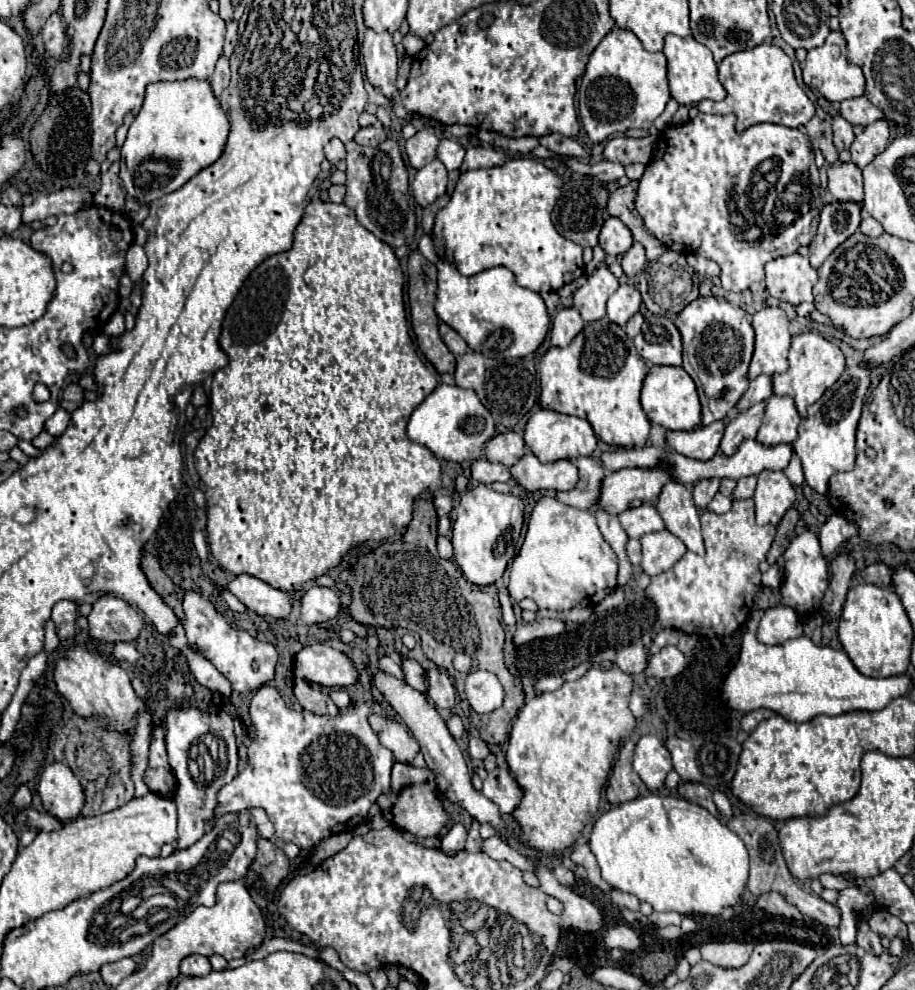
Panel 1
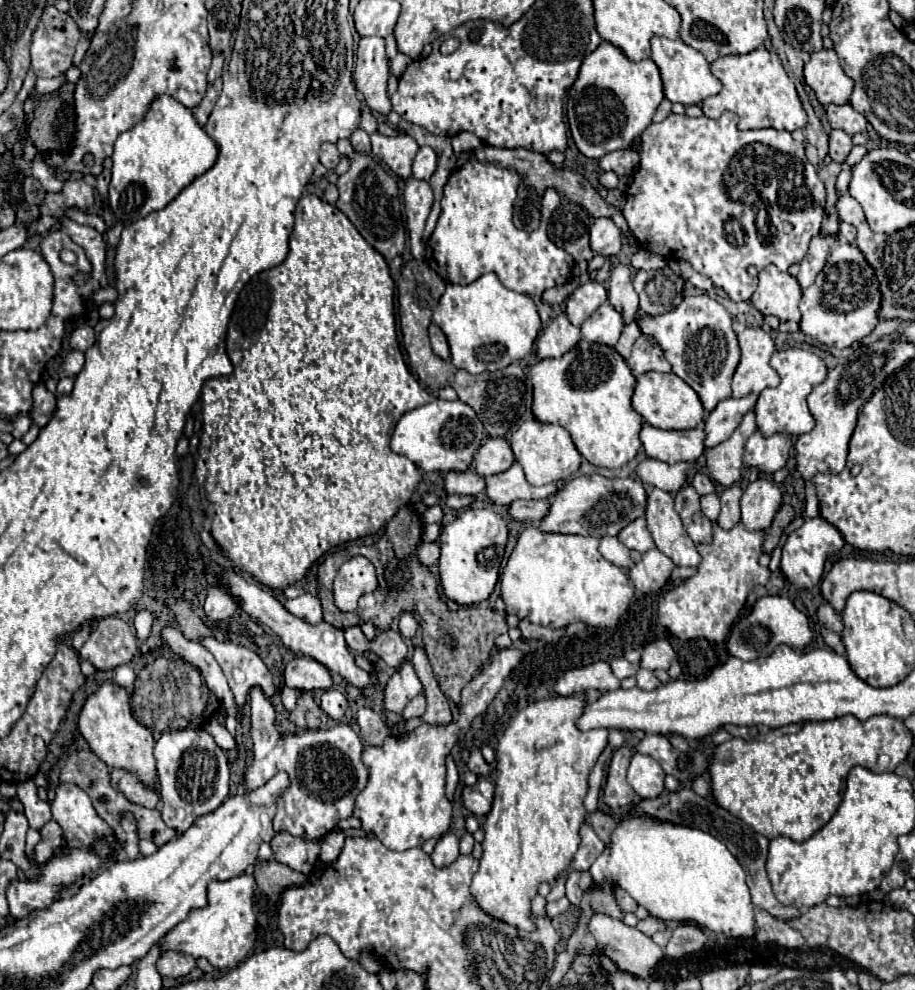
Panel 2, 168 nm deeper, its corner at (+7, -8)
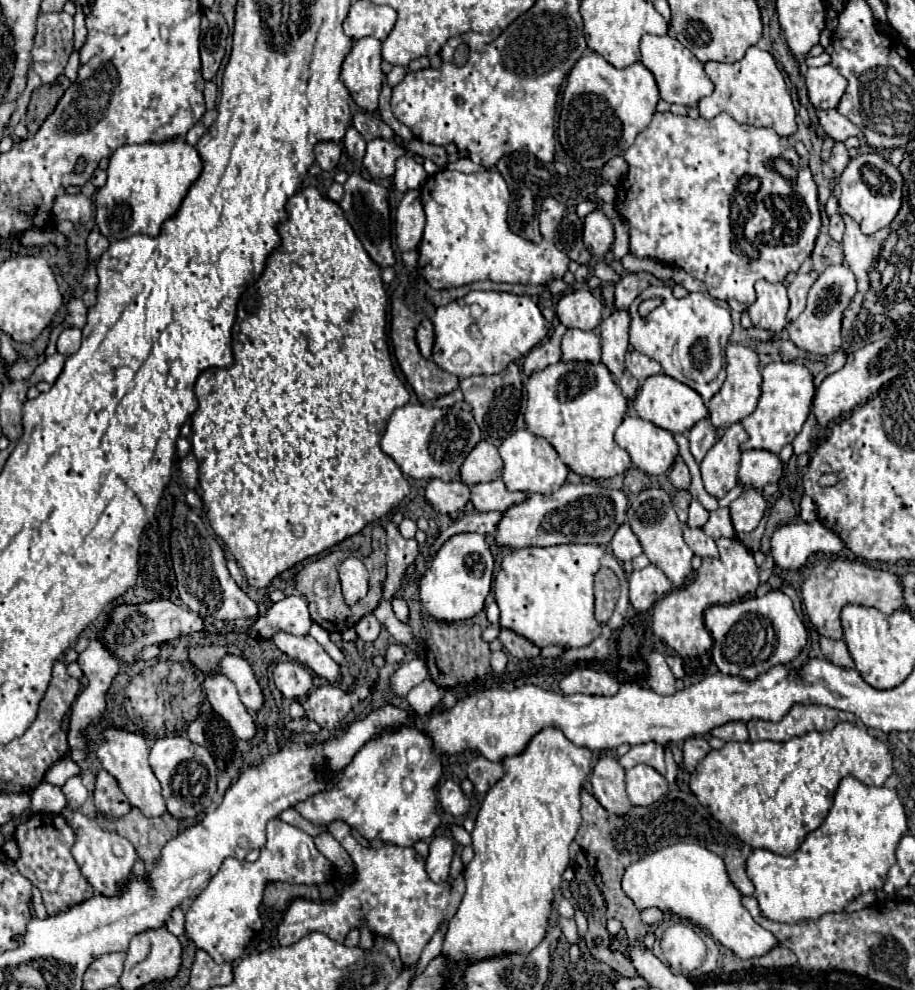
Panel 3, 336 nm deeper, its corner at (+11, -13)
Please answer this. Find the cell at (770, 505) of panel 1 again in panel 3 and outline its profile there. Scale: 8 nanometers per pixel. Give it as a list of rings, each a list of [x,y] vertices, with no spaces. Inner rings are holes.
[[[747,488],[739,498],[735,498],[729,504],[733,528],[737,532],[751,532],[763,518],[765,506],[767,506],[767,502],[765,502],[763,494],[755,488]]]

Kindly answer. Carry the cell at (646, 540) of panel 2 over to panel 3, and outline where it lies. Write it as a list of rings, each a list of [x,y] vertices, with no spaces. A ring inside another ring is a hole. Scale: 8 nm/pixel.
[[[623,524],[623,526],[615,532],[615,536],[613,536],[613,540],[611,540],[609,546],[611,546],[613,554],[615,554],[621,562],[633,560],[635,556],[639,556],[639,554],[643,552],[643,548],[641,548],[641,544],[639,544],[639,540],[637,540],[637,536],[633,534],[633,530],[631,530],[629,524]]]

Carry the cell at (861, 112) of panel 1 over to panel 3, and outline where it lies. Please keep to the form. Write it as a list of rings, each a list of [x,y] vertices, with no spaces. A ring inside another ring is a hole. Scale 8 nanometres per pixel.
[[[819,110],[817,118],[823,132],[831,136],[835,142],[845,142],[849,136],[859,136],[857,126],[849,122],[845,116],[841,116],[837,110]]]

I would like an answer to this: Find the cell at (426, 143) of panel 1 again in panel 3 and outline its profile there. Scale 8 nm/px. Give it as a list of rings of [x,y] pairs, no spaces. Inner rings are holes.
[[[375,138],[367,142],[367,152],[363,158],[363,166],[373,178],[389,178],[395,170],[395,160],[405,154],[401,146],[395,142],[385,142],[381,138]]]

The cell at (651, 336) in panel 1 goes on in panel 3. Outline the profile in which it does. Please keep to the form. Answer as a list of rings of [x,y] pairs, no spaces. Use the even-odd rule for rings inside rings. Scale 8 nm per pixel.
[[[629,352],[627,354],[627,370],[637,378],[637,380],[645,380],[653,374],[661,374],[661,364],[645,354],[639,354],[639,352]]]

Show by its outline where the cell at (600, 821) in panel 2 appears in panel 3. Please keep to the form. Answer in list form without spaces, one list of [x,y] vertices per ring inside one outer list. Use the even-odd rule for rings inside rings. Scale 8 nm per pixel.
[[[581,788],[581,816],[583,816],[583,822],[577,830],[575,842],[581,846],[581,850],[587,852],[587,858],[595,860],[595,868],[601,874],[601,880],[605,886],[601,888],[601,892],[607,904],[607,918],[617,918],[623,924],[629,942],[643,940],[649,926],[641,920],[639,910],[633,906],[631,898],[621,890],[621,878],[627,866],[653,854],[653,850],[659,850],[677,842],[691,842],[691,844],[705,846],[707,850],[715,852],[717,856],[725,860],[727,876],[735,884],[735,888],[741,894],[753,896],[753,884],[749,882],[745,874],[745,858],[751,854],[751,848],[739,838],[735,838],[733,834],[729,834],[729,830],[721,826],[687,790],[673,788],[663,800],[651,806],[645,806],[645,808],[633,806],[631,812],[627,812],[627,816],[611,816],[607,810],[601,808],[601,804],[595,800],[593,794]]]

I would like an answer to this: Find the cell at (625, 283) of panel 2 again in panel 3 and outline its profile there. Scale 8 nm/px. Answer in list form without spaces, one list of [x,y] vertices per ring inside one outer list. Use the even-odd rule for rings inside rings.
[[[615,310],[599,326],[601,330],[601,362],[609,368],[615,380],[621,378],[625,370],[625,354],[629,346],[629,314],[625,310]]]

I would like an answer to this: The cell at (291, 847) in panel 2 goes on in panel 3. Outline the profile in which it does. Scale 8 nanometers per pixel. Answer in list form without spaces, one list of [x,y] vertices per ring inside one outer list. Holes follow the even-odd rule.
[[[275,818],[267,824],[267,842],[261,848],[259,860],[251,864],[247,860],[227,858],[207,888],[193,900],[185,916],[185,936],[193,938],[197,948],[207,950],[215,962],[233,962],[261,928],[259,906],[269,882],[279,880],[313,886],[327,882],[333,874],[335,866],[315,848],[307,832]]]

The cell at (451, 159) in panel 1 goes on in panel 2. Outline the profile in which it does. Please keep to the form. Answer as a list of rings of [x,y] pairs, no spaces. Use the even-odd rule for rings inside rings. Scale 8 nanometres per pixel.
[[[421,147],[413,161],[413,177],[429,181],[437,171],[437,153],[431,147]]]

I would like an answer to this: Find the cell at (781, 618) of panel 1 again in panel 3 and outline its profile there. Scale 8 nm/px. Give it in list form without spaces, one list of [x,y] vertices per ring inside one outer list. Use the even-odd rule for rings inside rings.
[[[773,590],[765,596],[733,604],[715,604],[705,610],[705,626],[713,636],[711,658],[719,672],[747,680],[765,674],[777,664],[789,664],[807,644],[807,632],[787,594]]]

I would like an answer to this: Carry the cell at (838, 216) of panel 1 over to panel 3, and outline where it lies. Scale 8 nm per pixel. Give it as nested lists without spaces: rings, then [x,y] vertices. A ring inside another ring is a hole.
[[[797,274],[795,280],[789,284],[787,294],[789,294],[789,312],[787,312],[787,322],[793,322],[803,310],[805,310],[805,298],[809,288],[813,286],[815,276],[813,274]]]

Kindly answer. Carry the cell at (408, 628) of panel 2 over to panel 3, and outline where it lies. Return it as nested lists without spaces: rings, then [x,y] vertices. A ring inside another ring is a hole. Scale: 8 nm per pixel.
[[[391,598],[391,608],[393,608],[395,616],[397,616],[401,622],[407,622],[407,618],[409,618],[409,608],[407,608],[405,600],[401,600],[401,598]]]

